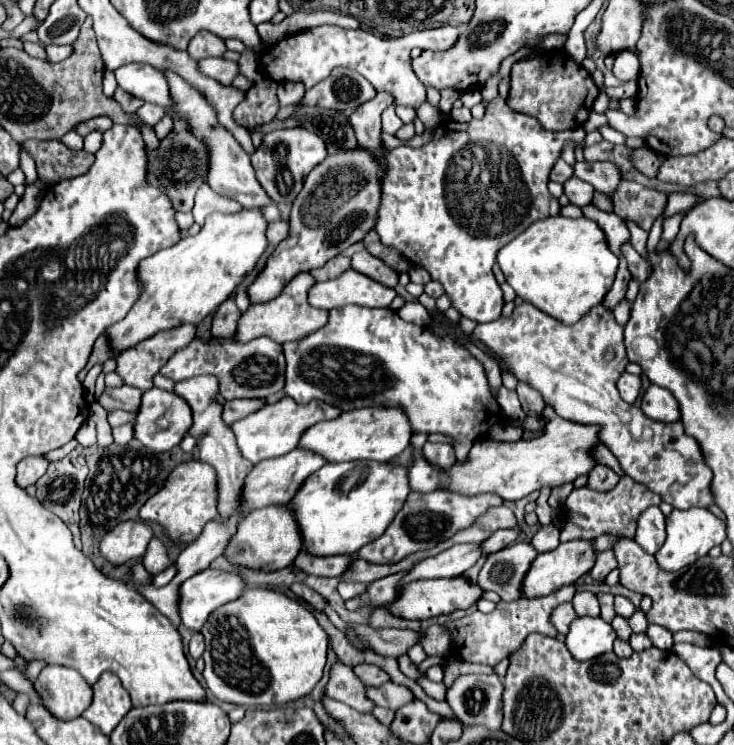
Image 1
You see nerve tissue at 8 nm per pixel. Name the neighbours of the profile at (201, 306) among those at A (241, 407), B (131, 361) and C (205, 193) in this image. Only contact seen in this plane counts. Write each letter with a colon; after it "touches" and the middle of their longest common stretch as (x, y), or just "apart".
A: apart
B: touches (156, 334)
C: touches (220, 212)

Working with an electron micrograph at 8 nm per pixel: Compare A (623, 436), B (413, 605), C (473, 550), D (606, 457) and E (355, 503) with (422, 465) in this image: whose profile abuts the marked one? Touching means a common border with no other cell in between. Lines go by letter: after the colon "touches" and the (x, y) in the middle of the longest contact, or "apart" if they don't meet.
A: touches (576, 421)
B: apart
C: apart
D: touches (595, 454)
E: touches (407, 479)

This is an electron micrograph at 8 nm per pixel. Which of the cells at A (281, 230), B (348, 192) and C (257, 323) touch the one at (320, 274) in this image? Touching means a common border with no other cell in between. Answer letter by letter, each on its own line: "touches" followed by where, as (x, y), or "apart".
A: apart
B: touches (325, 263)
C: touches (312, 276)

